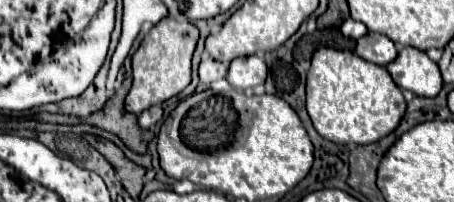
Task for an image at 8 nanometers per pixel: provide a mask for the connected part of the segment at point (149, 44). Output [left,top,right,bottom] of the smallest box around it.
[126,18,198,114]

